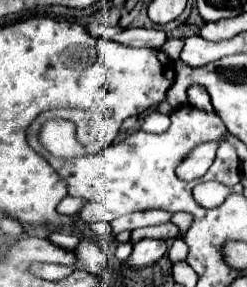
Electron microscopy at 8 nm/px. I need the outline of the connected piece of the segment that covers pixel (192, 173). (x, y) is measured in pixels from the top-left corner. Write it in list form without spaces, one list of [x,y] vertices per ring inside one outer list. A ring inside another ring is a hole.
[[[201,144],[201,146],[197,146],[193,152],[191,152],[191,156],[187,156],[181,164],[179,164],[179,168],[177,168],[177,176],[181,178],[181,180],[197,180],[197,178],[201,178],[207,170],[209,170],[209,166],[211,166],[211,162],[213,162],[213,158],[216,155],[217,144]]]

